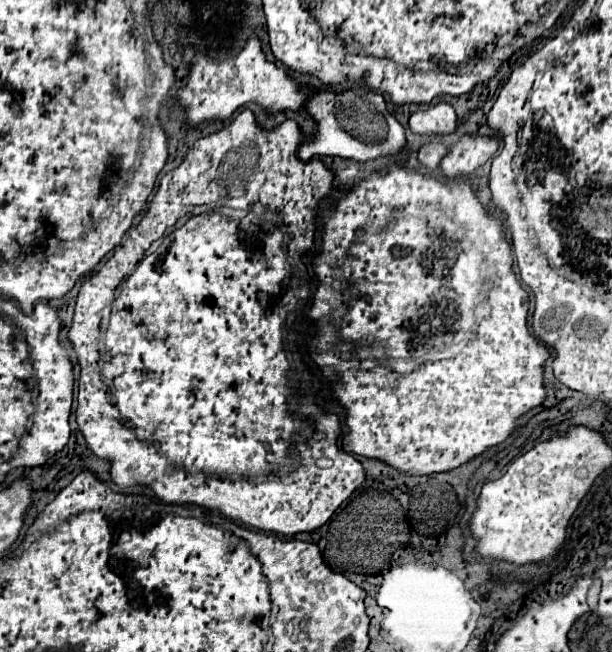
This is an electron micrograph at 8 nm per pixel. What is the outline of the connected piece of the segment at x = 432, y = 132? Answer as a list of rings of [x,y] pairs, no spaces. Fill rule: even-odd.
[[[437,103],[429,109],[417,111],[409,119],[409,129],[417,135],[427,137],[443,137],[453,133],[457,127],[455,109],[449,103]]]

